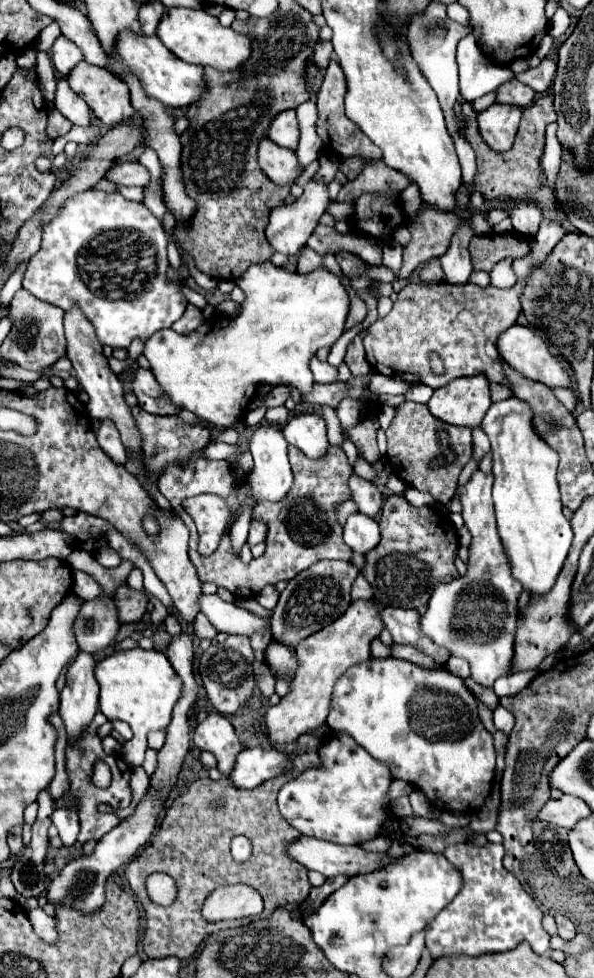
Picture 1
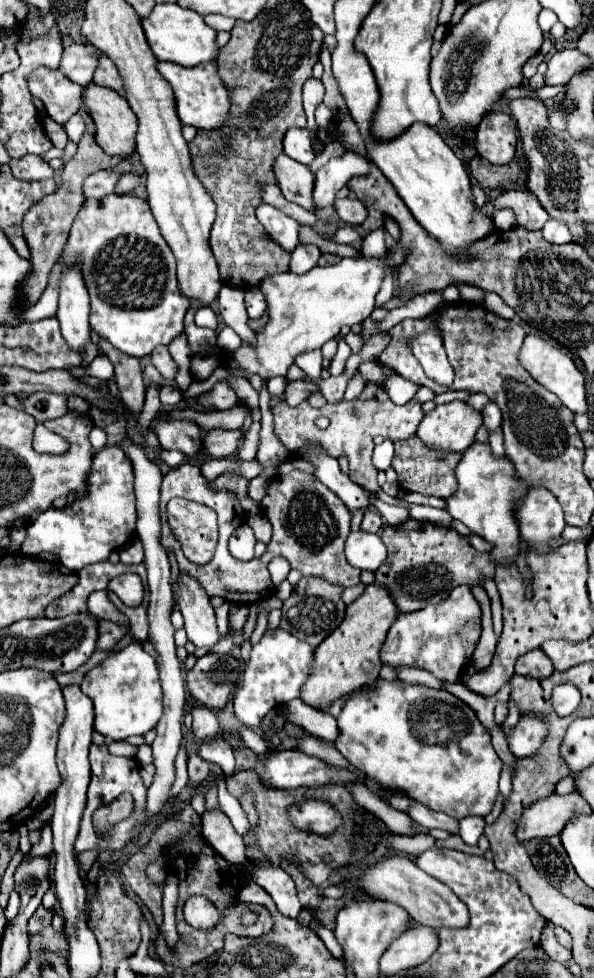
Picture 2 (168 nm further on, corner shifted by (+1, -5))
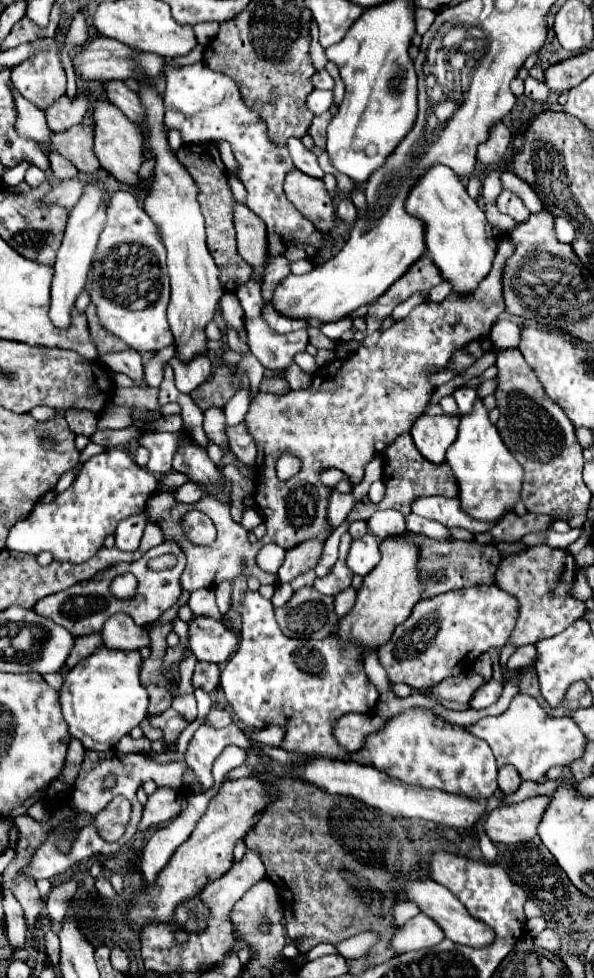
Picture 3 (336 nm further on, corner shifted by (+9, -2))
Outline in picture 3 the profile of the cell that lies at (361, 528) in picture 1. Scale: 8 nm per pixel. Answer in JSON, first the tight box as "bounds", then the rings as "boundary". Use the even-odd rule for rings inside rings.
{"bounds":[346,533,380,575],"boundary":[[[366,533],[360,539],[354,539],[348,551],[346,565],[356,573],[356,575],[368,575],[374,565],[380,561],[380,549],[378,549],[378,539],[372,533]]]}

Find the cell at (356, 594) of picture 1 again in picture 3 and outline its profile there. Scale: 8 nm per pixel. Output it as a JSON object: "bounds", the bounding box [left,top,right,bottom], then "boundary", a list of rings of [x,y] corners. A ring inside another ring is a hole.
{"bounds":[334,587,356,617],"boundary":[[[348,587],[348,589],[344,591],[344,593],[336,595],[336,597],[334,597],[334,605],[336,605],[336,615],[338,615],[338,617],[346,615],[346,613],[348,613],[348,611],[352,609],[354,601],[356,601],[356,589],[354,589],[354,587]]]}

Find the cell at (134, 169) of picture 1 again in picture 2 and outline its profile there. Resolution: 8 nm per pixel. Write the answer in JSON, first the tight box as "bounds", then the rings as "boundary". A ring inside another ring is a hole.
{"bounds":[82,170,120,200],"boundary":[[[104,170],[94,172],[92,176],[88,176],[88,178],[84,180],[84,186],[82,186],[84,198],[86,198],[86,200],[88,200],[88,198],[98,200],[98,198],[104,198],[104,196],[112,194],[112,192],[114,192],[114,186],[116,186],[116,182],[118,182],[118,178],[120,178],[120,174],[116,174],[116,172],[112,172],[112,170],[108,170],[108,172],[104,172]]]}

